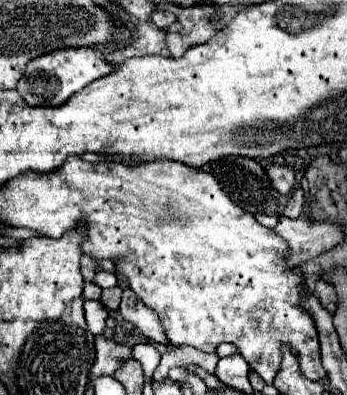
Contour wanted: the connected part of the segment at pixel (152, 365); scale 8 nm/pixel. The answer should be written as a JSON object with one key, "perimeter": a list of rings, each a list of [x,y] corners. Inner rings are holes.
{"perimeter":[[[138,343],[138,345],[132,347],[132,357],[142,363],[142,369],[144,369],[146,377],[148,375],[152,377],[154,369],[158,367],[158,361],[160,361],[160,353],[156,351],[156,347],[150,345],[150,343]]]}

